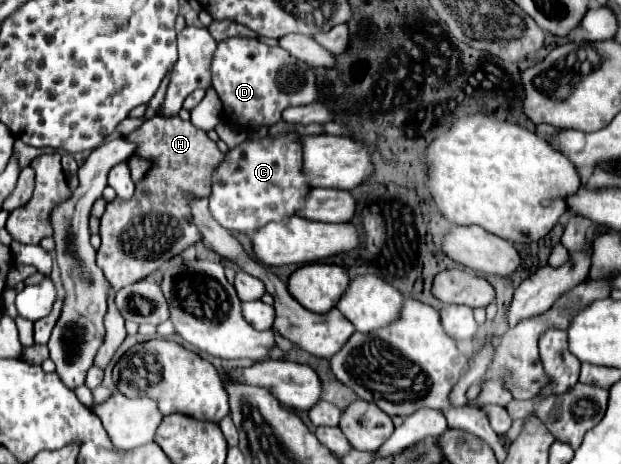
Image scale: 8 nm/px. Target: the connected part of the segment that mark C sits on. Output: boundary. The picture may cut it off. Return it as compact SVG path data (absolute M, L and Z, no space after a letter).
M288 134L276 138L266 136L262 140L246 140L226 154L226 162L216 170L216 176L212 177L212 192L209 197L210 214L220 226L230 232L252 234L268 222L286 220L296 214L310 186L306 186L306 182L302 182L302 174L298 174L298 166L302 166L302 150L298 150L298 142L294 142L294 138L298 136Z

